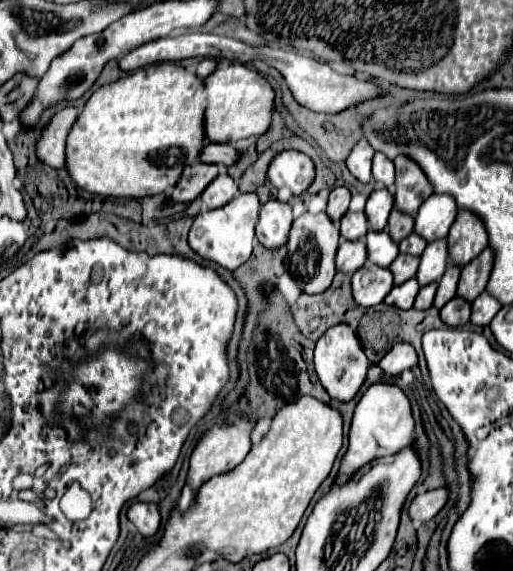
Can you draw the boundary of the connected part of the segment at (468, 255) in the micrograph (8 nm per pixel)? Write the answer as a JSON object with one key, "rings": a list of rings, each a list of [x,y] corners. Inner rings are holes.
{"rings":[[[459,209],[447,239],[449,239],[449,255],[459,267],[475,259],[489,243],[483,221],[475,213],[465,209]]]}

